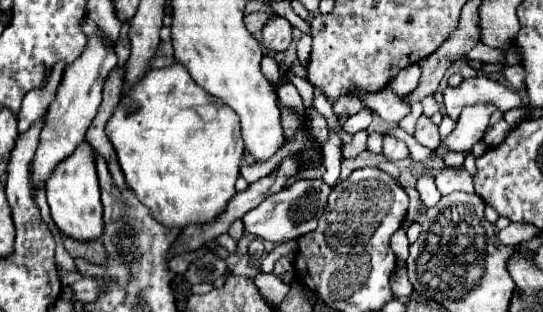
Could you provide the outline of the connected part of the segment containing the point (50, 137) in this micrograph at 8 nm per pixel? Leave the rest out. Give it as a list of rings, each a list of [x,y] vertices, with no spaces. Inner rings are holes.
[[[103,34],[89,36],[89,44],[87,44],[85,52],[73,64],[69,64],[65,68],[61,86],[57,90],[57,98],[45,114],[45,126],[41,130],[39,146],[37,146],[33,162],[31,162],[31,180],[33,180],[35,192],[39,192],[39,188],[45,186],[45,182],[51,178],[51,174],[59,166],[59,162],[69,158],[75,152],[75,148],[85,140],[85,132],[97,114],[97,108],[101,104],[101,90],[103,90],[101,84],[107,78],[107,74],[111,72],[111,68],[117,64],[115,52],[111,48],[107,48],[101,42],[101,38],[105,38],[105,36]]]

